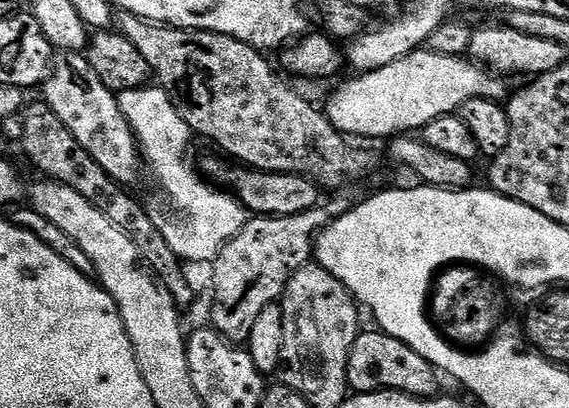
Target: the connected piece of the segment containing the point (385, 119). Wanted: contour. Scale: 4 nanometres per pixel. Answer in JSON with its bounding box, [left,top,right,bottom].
[324,49,507,140]

